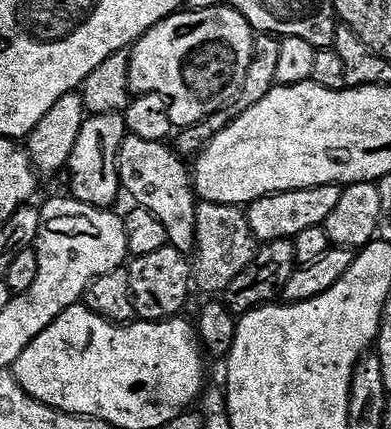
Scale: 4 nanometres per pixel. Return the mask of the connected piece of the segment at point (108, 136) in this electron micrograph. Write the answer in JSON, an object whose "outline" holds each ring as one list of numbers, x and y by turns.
{"outline":[[92,113,84,120,81,131,77,135,77,143,73,143,73,155,69,166,71,173,70,196,86,205,96,205,99,209,114,206,114,201,121,197,119,183,119,168,117,167,117,154,121,151,121,143,128,137,127,119,121,113]]}

